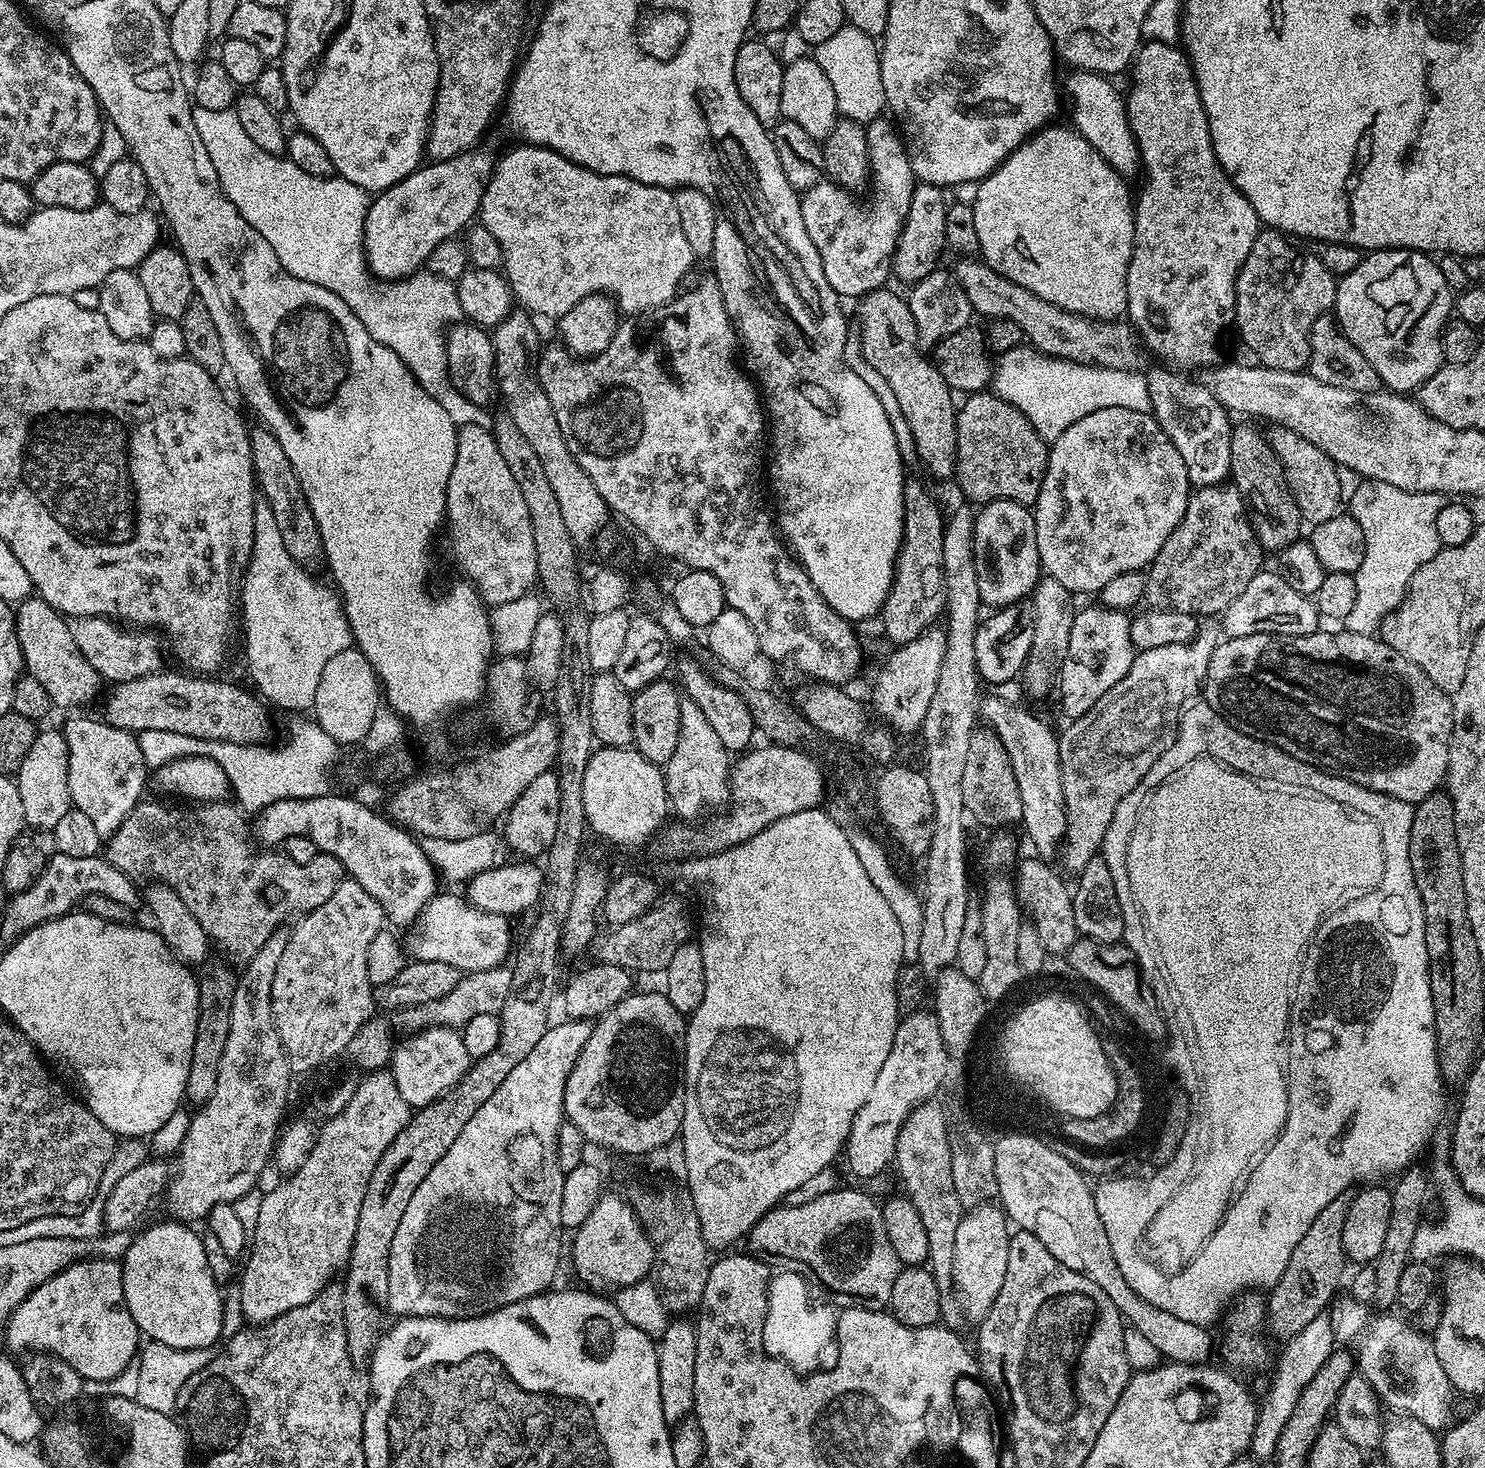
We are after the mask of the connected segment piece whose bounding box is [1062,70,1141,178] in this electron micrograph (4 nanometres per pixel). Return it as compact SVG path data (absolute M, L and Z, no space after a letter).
M1069 71L1069 76L1062 80L1062 92L1066 97L1066 112L1072 115L1071 127L1080 133L1102 158L1120 176L1131 178L1141 171L1140 152L1136 149L1136 139L1128 122L1128 105L1125 97L1112 85L1109 77L1098 72Z

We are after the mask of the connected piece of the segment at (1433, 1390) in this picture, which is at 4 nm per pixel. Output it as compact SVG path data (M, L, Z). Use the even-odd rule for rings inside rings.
M1382 1312L1377 1319L1368 1316L1365 1324L1356 1328L1357 1369L1370 1382L1377 1396L1395 1413L1414 1417L1438 1432L1451 1425L1452 1396L1454 1389L1442 1364L1431 1337L1419 1327L1412 1327L1393 1313Z

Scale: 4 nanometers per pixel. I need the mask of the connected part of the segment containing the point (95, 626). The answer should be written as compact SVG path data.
M82 616L75 621L72 632L74 642L77 643L86 661L97 671L101 681L115 685L161 671L162 640L155 631L137 630L106 616Z

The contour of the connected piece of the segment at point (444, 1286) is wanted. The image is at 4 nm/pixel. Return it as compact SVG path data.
M561 1019L561 1024L553 1023L546 1030L538 1044L518 1066L511 1070L493 1095L479 1107L478 1112L466 1123L454 1144L438 1162L434 1163L426 1178L418 1184L411 1195L406 1210L403 1211L402 1222L395 1231L394 1242L390 1245L389 1278L387 1311L393 1317L405 1316L441 1316L447 1320L464 1320L468 1316L485 1316L488 1312L496 1312L502 1306L510 1306L514 1302L522 1302L526 1298L536 1296L540 1292L549 1291L556 1280L556 1271L560 1268L560 1243L564 1240L566 1229L562 1222L562 1182L564 1173L556 1161L558 1150L558 1130L565 1123L564 1095L566 1094L566 1078L570 1078L570 1070L574 1070L574 1062L578 1062L578 1054L586 1046L586 1040L592 1033L592 1024L586 1020Z

